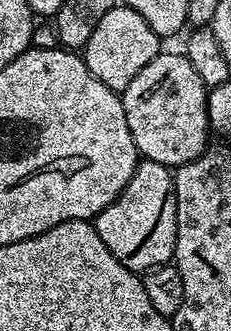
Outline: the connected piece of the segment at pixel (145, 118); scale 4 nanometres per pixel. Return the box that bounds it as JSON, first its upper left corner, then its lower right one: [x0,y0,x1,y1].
[121,51,209,169]

